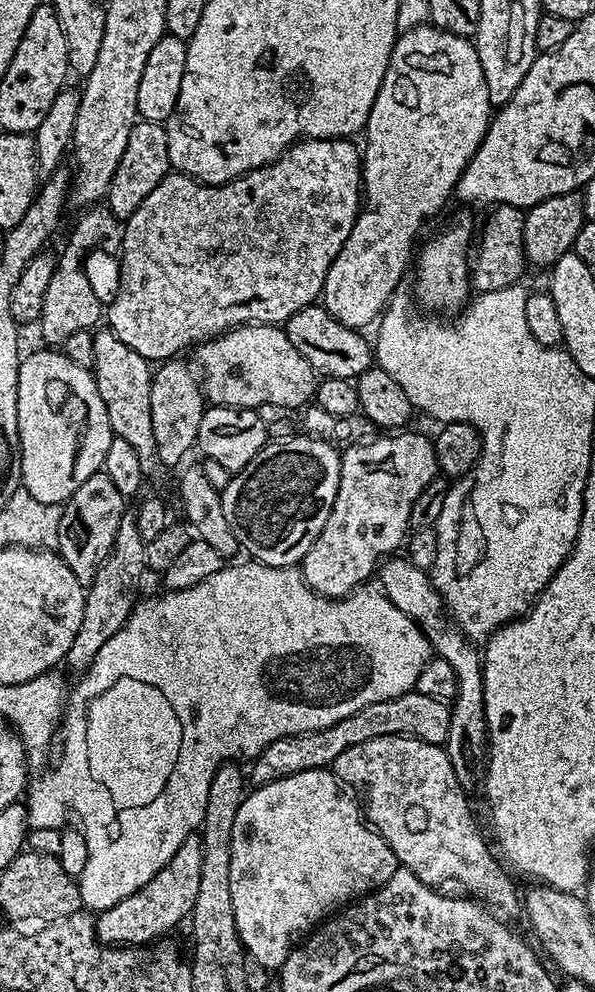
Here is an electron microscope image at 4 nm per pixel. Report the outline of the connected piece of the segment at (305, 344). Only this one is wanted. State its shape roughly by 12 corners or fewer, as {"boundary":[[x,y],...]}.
{"boundary":[[319,303],[284,321],[290,346],[321,377],[373,367],[363,331]]}

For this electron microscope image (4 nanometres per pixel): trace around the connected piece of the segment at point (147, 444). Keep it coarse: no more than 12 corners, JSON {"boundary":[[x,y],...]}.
{"boundary":[[111,330],[94,366],[113,437],[158,468],[153,369]]}

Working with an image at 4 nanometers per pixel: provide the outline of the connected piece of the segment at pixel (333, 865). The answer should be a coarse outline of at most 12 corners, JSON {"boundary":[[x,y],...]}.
{"boundary":[[335,771],[253,787],[230,898],[279,970],[390,882],[394,850]]}

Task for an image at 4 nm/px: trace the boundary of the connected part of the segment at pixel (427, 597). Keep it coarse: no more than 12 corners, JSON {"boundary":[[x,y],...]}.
{"boundary":[[393,554],[378,588],[458,674],[442,747],[472,790],[488,769],[481,649],[425,569]]}

